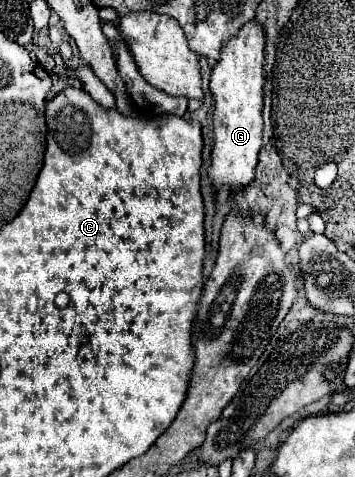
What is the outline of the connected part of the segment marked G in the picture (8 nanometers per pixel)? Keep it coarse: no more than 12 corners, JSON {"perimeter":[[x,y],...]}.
{"perimeter":[[253,17],[223,43],[209,177],[239,191],[263,131],[265,29]]}

